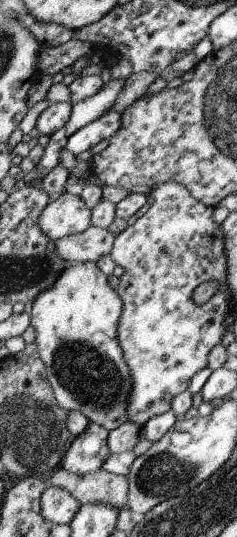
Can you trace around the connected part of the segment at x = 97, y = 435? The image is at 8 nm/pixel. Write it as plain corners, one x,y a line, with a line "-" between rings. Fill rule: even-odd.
89,421
88,427
71,439
70,446
61,459
62,469
68,473
86,475
102,468
104,459
109,456
106,435
106,429

